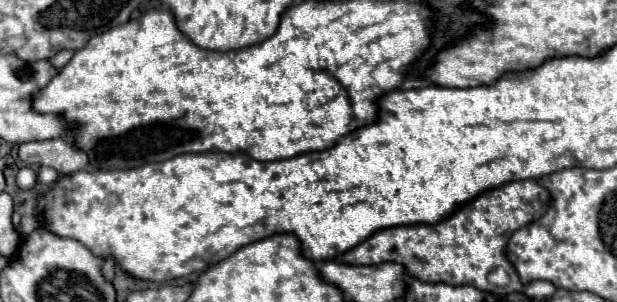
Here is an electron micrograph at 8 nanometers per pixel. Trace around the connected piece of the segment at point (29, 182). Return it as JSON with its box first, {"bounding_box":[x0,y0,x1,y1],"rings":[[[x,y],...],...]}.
{"bounding_box":[16,167,36,189],"rings":[[[24,167],[24,169],[20,169],[16,181],[18,181],[18,187],[20,189],[32,189],[36,185],[36,171]]]}

